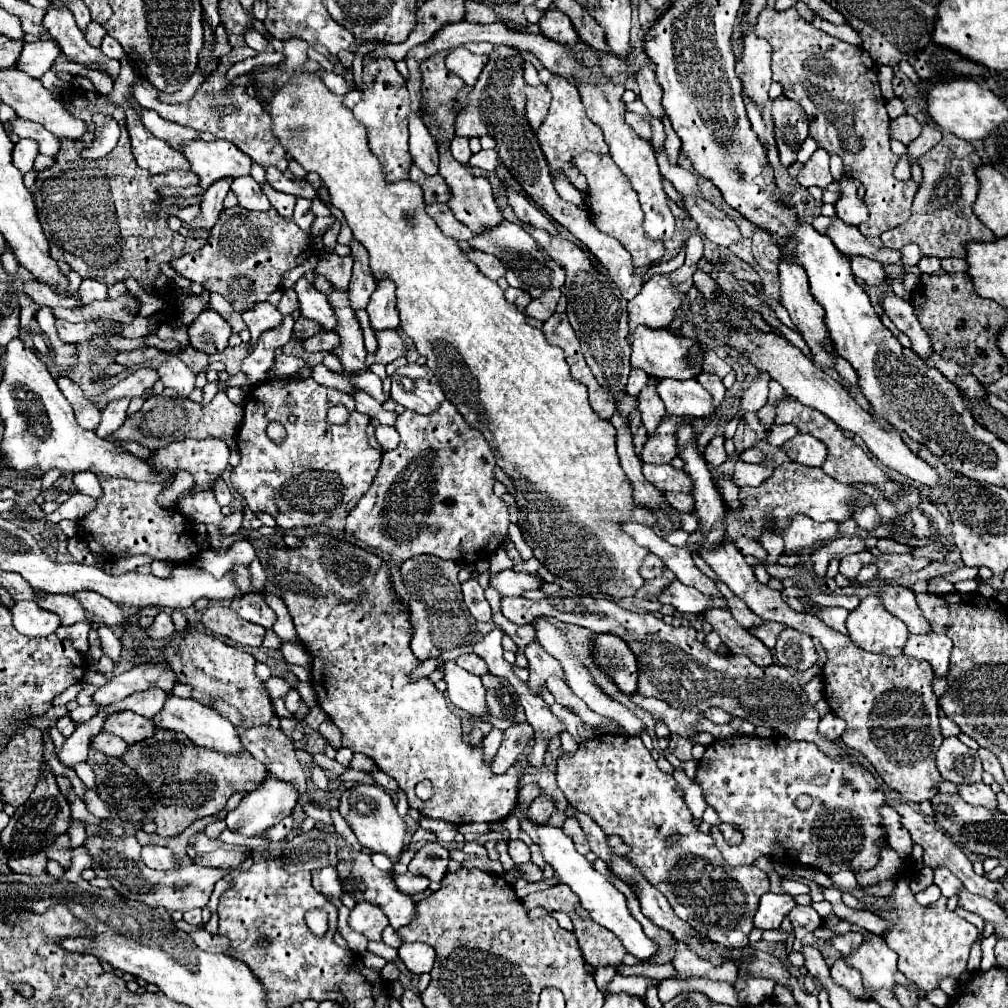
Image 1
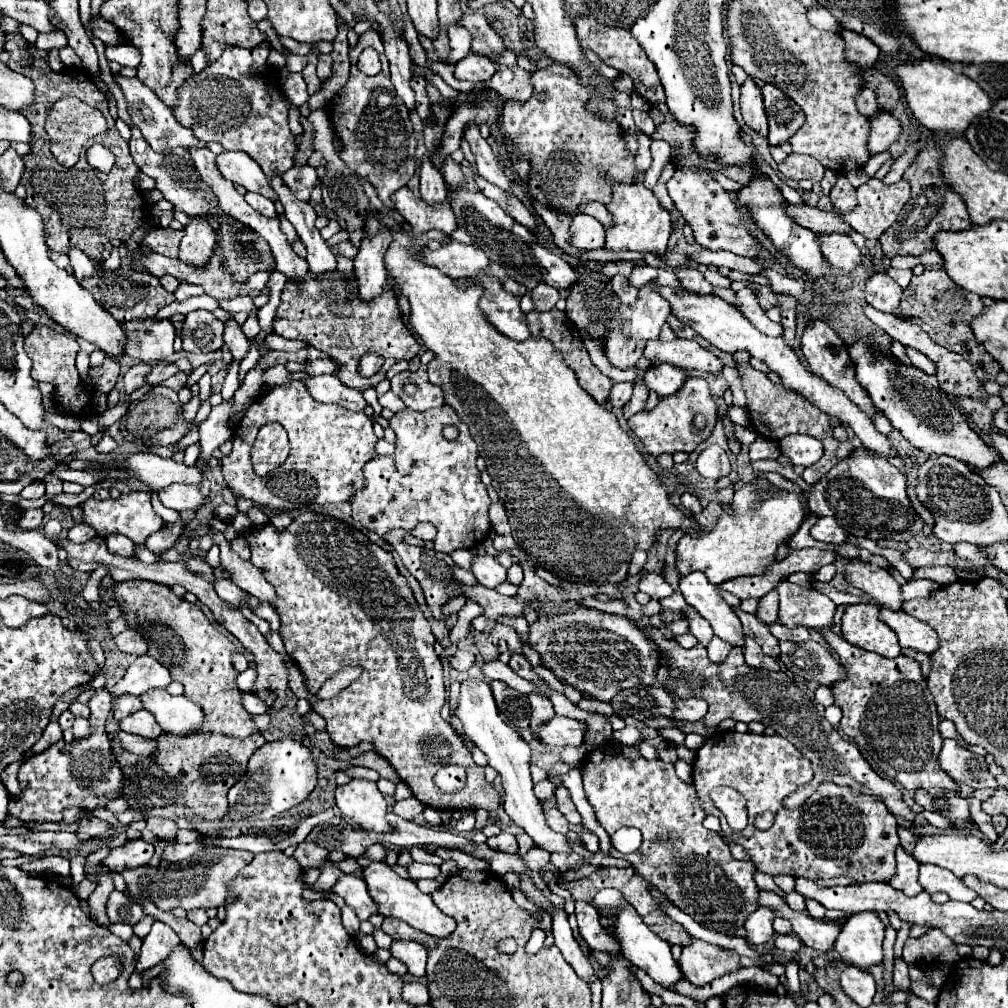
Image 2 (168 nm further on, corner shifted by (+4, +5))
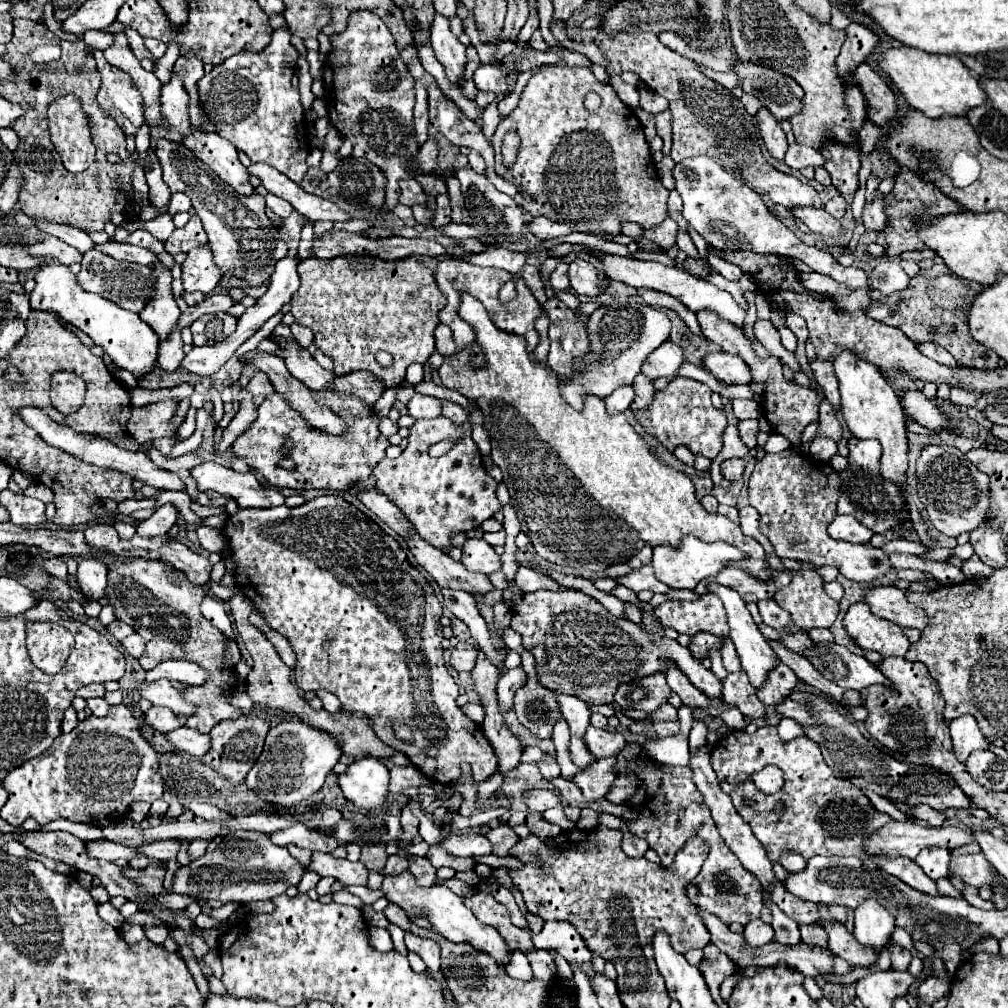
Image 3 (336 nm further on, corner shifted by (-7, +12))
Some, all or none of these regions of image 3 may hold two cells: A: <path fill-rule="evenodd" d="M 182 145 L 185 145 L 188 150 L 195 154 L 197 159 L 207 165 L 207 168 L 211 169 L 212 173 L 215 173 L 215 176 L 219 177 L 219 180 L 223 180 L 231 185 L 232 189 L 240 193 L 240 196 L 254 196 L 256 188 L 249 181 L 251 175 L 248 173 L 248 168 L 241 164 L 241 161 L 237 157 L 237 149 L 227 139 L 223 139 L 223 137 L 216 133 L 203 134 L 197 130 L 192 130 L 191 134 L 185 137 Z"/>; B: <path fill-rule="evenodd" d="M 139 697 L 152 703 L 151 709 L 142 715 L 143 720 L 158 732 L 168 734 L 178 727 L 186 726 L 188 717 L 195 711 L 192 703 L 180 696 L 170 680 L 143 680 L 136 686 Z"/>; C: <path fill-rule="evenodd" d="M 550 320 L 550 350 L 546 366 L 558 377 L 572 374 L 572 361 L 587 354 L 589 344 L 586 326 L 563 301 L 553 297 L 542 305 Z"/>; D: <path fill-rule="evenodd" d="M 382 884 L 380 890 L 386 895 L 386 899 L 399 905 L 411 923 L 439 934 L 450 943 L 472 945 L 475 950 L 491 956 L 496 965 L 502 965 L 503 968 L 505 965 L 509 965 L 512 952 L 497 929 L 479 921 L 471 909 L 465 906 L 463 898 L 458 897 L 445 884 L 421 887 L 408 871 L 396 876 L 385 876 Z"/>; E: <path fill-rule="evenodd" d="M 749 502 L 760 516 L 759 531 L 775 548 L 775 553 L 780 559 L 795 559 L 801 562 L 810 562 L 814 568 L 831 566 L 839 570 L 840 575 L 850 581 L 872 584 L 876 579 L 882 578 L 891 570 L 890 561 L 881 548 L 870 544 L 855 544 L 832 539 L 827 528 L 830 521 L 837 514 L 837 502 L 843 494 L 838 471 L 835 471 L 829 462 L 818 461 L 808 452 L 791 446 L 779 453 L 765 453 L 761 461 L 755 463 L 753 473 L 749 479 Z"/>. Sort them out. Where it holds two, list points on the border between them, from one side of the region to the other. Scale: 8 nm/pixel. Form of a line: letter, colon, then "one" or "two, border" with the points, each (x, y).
A: one
B: two, border (152, 706), (166, 706), (179, 715), (187, 717)
C: one
D: one
E: one

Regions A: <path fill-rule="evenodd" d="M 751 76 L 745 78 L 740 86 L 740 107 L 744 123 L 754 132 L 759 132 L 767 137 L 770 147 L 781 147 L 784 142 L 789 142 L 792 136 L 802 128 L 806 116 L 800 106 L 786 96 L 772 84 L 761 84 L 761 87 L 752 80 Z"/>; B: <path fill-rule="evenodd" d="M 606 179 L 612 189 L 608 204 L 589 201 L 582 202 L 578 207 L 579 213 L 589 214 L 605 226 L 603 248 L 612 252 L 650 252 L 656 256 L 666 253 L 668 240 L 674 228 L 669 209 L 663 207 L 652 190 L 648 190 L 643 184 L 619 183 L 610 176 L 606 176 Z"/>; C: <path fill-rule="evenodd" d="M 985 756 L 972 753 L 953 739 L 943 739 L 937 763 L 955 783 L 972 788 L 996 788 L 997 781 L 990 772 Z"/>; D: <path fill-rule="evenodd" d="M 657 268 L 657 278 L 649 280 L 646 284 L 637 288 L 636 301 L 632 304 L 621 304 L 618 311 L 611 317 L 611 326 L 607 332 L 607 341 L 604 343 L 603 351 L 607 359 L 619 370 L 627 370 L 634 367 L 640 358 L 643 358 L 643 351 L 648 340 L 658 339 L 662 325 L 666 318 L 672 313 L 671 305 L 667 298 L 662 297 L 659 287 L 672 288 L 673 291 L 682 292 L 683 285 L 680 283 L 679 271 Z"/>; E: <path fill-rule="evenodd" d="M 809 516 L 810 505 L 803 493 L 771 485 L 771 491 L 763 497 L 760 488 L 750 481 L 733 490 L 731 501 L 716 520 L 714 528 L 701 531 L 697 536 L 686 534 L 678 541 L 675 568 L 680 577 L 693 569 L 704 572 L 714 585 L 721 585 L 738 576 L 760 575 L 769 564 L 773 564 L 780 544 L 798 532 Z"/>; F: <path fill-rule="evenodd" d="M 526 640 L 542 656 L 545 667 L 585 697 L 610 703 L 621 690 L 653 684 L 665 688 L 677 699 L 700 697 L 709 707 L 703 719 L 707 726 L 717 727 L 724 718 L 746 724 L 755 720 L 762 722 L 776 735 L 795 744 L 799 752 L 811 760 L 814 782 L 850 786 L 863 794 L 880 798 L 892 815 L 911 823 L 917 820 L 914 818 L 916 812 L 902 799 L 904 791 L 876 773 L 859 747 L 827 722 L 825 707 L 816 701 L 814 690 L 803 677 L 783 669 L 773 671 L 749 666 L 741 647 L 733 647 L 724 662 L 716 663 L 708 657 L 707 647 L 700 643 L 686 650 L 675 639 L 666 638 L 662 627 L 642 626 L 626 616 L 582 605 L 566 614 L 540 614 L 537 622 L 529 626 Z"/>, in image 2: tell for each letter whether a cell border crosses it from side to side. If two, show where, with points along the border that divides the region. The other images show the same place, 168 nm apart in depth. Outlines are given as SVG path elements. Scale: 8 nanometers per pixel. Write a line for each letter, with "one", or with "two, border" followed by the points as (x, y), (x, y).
A: two, border (761, 87), (760, 91), (768, 127), (767, 136)
B: two, border (605, 205), (605, 209), (611, 215), (612, 220), (611, 224), (605, 228)
C: one
D: one
E: one
F: two, border (637, 623), (636, 626), (656, 648), (657, 664), (653, 677), (654, 683)

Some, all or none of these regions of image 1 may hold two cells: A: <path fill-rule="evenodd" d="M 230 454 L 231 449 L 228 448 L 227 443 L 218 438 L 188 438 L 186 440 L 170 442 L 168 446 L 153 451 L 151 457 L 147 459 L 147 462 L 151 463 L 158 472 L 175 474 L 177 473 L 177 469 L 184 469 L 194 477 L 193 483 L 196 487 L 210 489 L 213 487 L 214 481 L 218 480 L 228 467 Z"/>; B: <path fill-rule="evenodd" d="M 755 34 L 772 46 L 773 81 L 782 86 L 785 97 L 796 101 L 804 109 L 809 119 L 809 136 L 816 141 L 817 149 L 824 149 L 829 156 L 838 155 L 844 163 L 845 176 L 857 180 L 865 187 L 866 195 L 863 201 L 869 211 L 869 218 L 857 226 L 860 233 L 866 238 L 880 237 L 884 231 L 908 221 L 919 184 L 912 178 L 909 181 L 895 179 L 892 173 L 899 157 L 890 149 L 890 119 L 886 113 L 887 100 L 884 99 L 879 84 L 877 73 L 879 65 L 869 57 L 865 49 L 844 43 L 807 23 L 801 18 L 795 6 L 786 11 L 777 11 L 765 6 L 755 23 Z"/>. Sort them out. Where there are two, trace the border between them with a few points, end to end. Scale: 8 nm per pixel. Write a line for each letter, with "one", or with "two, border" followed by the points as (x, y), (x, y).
A: one
B: one

